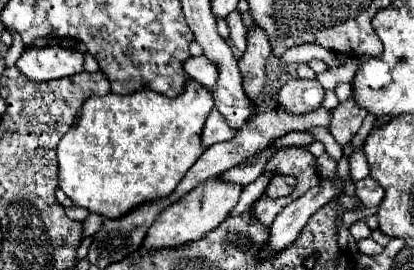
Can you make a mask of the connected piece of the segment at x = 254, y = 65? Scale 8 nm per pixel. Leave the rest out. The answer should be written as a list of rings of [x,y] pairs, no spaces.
[[[252,26],[248,32],[248,48],[244,52],[244,56],[240,58],[240,72],[242,72],[242,86],[246,96],[250,98],[252,104],[256,104],[264,82],[266,82],[266,60],[272,54],[270,44],[268,44],[268,36]]]

